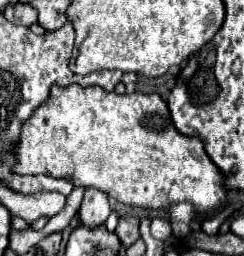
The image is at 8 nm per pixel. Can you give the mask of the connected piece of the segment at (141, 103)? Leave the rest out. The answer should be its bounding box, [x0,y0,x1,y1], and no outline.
[16,87,228,215]

